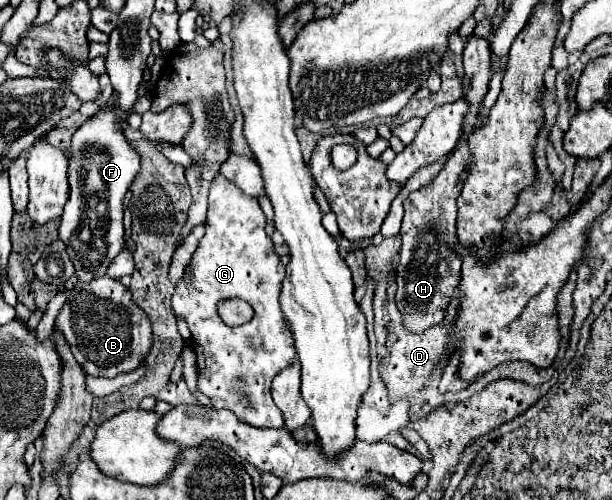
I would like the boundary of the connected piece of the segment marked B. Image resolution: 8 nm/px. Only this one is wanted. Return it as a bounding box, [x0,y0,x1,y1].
[56,275,152,377]

